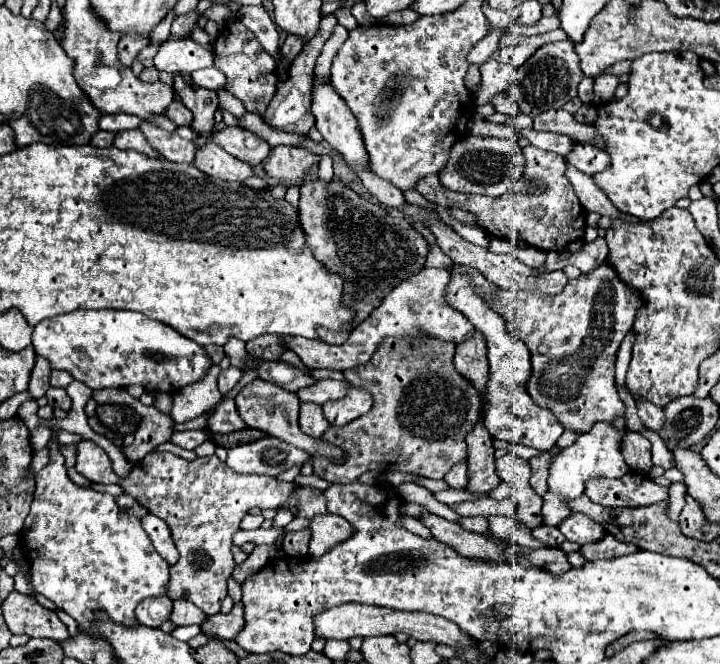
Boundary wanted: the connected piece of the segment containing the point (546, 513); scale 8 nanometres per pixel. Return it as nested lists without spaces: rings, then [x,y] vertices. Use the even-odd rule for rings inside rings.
[[[598,422],[590,432],[582,434],[572,446],[564,448],[554,458],[554,462],[550,466],[550,476],[548,476],[548,492],[542,498],[544,524],[558,526],[564,518],[568,518],[572,514],[572,510],[568,510],[568,500],[580,498],[580,494],[584,492],[584,482],[588,478],[596,478],[596,476],[620,478],[630,470],[628,464],[624,462],[622,454],[620,454],[622,436],[624,436],[624,432],[618,432],[612,424]]]

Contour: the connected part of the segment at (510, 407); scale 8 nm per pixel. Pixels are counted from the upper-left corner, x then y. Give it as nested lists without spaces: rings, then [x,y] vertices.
[[[450,274],[450,286],[448,298],[450,304],[456,306],[486,338],[488,344],[488,362],[490,362],[490,380],[488,380],[488,392],[486,392],[486,410],[484,410],[484,424],[488,432],[494,438],[506,440],[510,444],[524,444],[532,446],[536,450],[550,450],[558,438],[564,432],[564,426],[560,426],[560,420],[550,412],[532,402],[532,396],[528,394],[528,378],[532,376],[532,360],[530,350],[508,334],[506,322],[500,314],[490,310],[474,292],[470,286],[470,280],[466,276]]]

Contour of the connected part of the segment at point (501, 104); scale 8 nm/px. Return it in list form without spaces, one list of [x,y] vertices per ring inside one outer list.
[[[500,92],[500,94],[496,94],[491,103],[496,112],[508,114],[508,116],[512,116],[512,118],[514,118],[514,116],[518,116],[518,106],[516,106],[516,102],[508,100],[506,92]]]

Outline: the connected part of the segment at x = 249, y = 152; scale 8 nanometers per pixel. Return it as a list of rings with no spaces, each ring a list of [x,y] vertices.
[[[226,126],[224,130],[216,132],[214,142],[222,146],[228,154],[248,162],[250,166],[264,162],[270,152],[270,146],[266,140],[258,138],[254,132],[244,130],[240,126]]]

